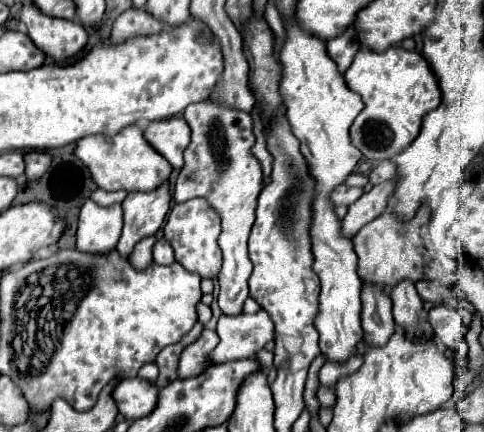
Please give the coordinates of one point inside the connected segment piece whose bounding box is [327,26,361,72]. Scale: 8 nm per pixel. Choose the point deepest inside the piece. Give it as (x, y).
(342, 49)

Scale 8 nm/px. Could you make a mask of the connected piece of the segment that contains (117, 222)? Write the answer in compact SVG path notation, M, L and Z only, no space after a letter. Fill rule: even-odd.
M87 200L81 208L79 214L79 228L77 228L77 250L83 252L93 252L93 254L103 254L109 252L117 246L121 238L121 228L123 228L123 208L121 204L113 206L97 206L93 200Z

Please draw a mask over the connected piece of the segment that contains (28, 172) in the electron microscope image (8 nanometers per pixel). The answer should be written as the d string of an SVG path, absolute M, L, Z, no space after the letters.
M37 150L25 152L23 160L25 160L25 176L27 176L27 180L41 178L47 172L47 168L51 166L51 156L45 154L45 152L37 152Z

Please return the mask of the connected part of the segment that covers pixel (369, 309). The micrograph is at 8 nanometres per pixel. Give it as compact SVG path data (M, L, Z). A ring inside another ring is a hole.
M365 286L361 294L363 310L361 310L361 328L363 342L367 346L385 346L395 332L395 322L391 314L391 300L385 290Z

